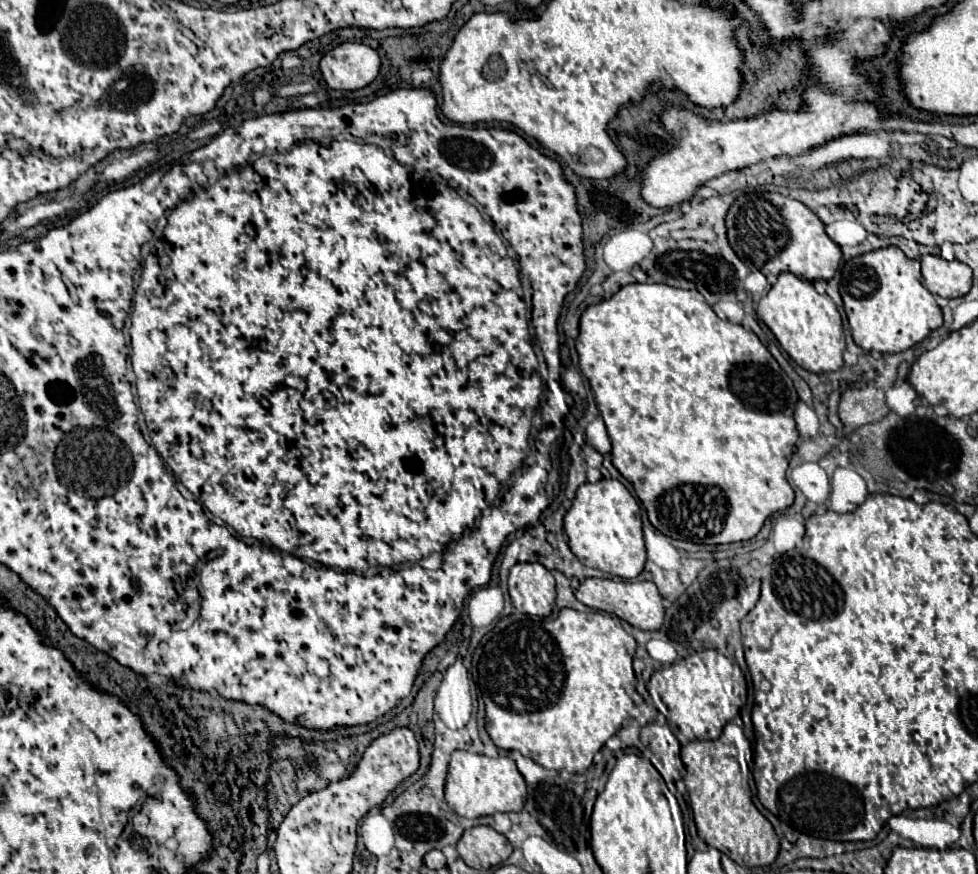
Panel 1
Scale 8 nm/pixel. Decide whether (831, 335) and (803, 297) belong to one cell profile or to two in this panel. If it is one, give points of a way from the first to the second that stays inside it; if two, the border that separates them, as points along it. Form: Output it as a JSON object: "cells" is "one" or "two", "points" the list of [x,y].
{"cells":"one","points":[[820,314]]}

